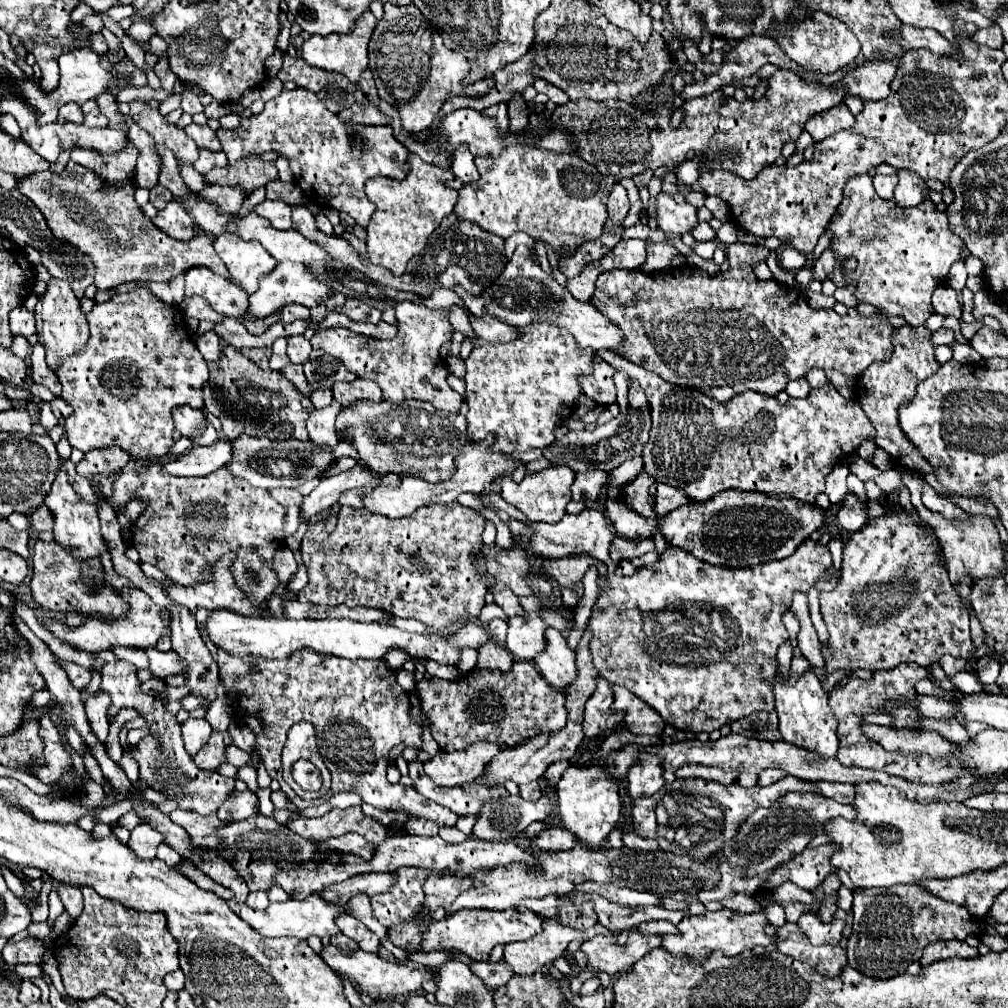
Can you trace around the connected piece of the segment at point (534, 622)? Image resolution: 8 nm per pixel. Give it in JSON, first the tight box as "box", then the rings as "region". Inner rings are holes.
{"box":[506,613,546,661],"region":[[[526,613],[522,625],[520,625],[520,617],[510,617],[506,649],[516,659],[532,661],[546,647],[544,629],[546,629],[546,623],[540,619],[538,613]]]}

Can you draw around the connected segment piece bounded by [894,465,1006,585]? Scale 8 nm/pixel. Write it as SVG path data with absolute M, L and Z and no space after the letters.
M894 465L894 469L902 469L902 481L912 493L912 505L918 509L918 515L924 521L928 521L934 527L934 531L938 533L938 539L942 541L942 553L946 557L946 569L950 571L952 585L958 585L964 575L968 575L972 581L978 581L978 579L986 579L986 577L990 577L990 579L1002 577L1006 573L1004 549L1002 549L1002 543L1000 543L1000 537L998 537L998 531L996 531L992 519L988 519L984 515L972 515L970 521L960 521L960 519L948 521L940 513L934 513L924 507L922 491L925 481L921 479L922 476L909 469L898 467L898 465Z

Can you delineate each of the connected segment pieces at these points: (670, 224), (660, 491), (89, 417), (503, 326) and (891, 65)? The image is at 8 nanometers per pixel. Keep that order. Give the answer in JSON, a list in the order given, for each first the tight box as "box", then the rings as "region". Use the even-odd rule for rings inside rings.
[{"box":[656,191,696,233],"region":[[[660,191],[656,197],[656,219],[658,227],[662,231],[672,231],[672,233],[690,233],[696,225],[696,207],[692,207],[686,201],[676,201],[670,193]]]},{"box":[648,483,690,517],"region":[[[662,483],[652,485],[648,493],[652,497],[652,509],[656,511],[658,517],[664,517],[666,513],[690,502],[682,489]]]},{"box":[56,287,208,459],"region":[[[140,287],[128,293],[114,293],[110,301],[96,303],[88,313],[90,339],[82,353],[74,353],[58,365],[56,375],[62,383],[62,399],[72,405],[74,415],[66,419],[64,431],[74,449],[88,453],[92,449],[120,447],[134,459],[160,459],[170,453],[174,439],[172,407],[202,407],[202,385],[208,379],[208,365],[198,353],[196,343],[184,325],[180,309],[166,305],[150,289]]]},{"box":[470,315,518,345],"region":[[[484,315],[484,317],[470,317],[470,323],[476,331],[478,341],[472,341],[474,345],[486,345],[486,343],[496,343],[496,341],[514,341],[518,337],[518,329],[500,321],[494,315]]]},{"box":[836,61,898,101],"region":[[[868,61],[866,65],[858,65],[836,87],[844,87],[850,95],[860,95],[862,101],[884,99],[890,95],[890,81],[894,79],[898,61]]]}]

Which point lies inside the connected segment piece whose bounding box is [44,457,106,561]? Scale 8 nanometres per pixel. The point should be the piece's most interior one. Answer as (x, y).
(76, 524)

